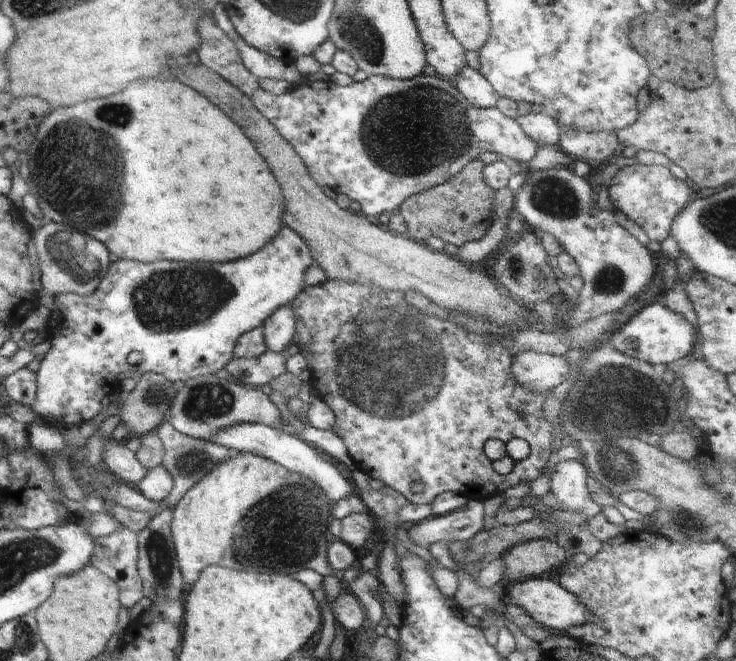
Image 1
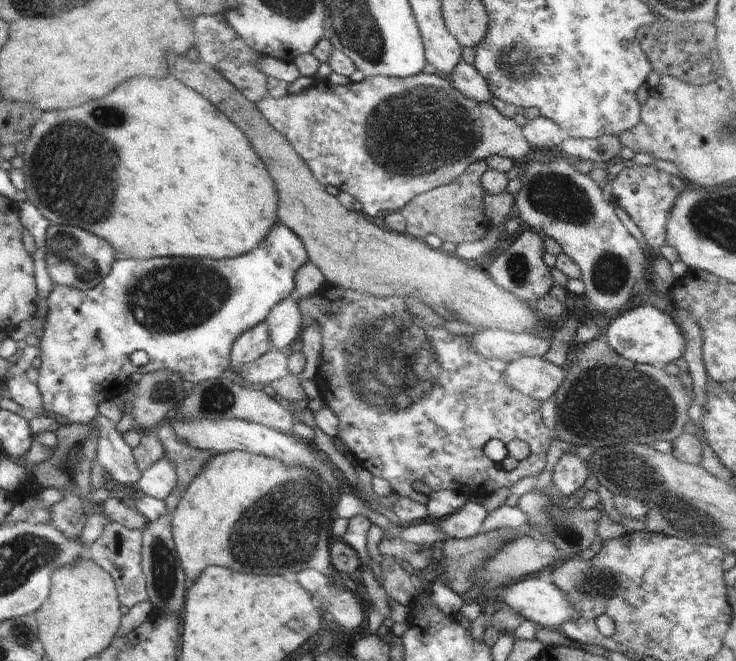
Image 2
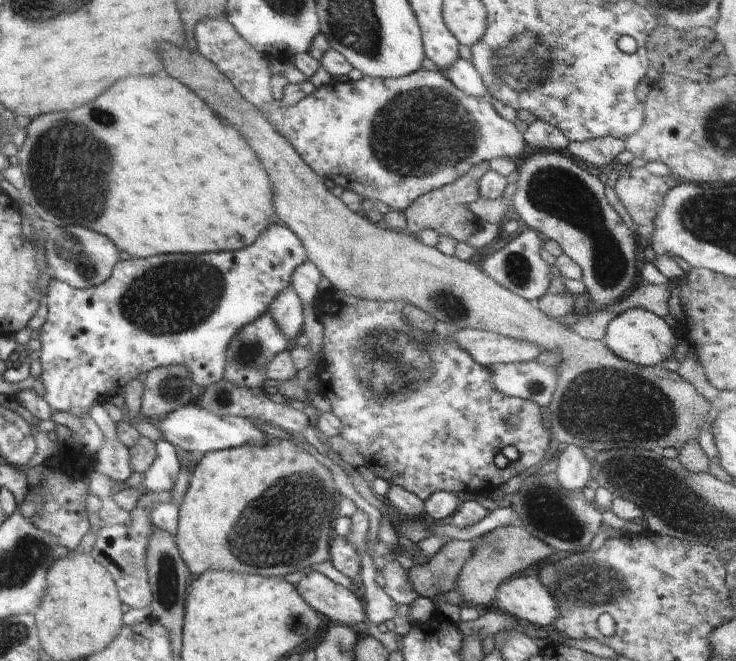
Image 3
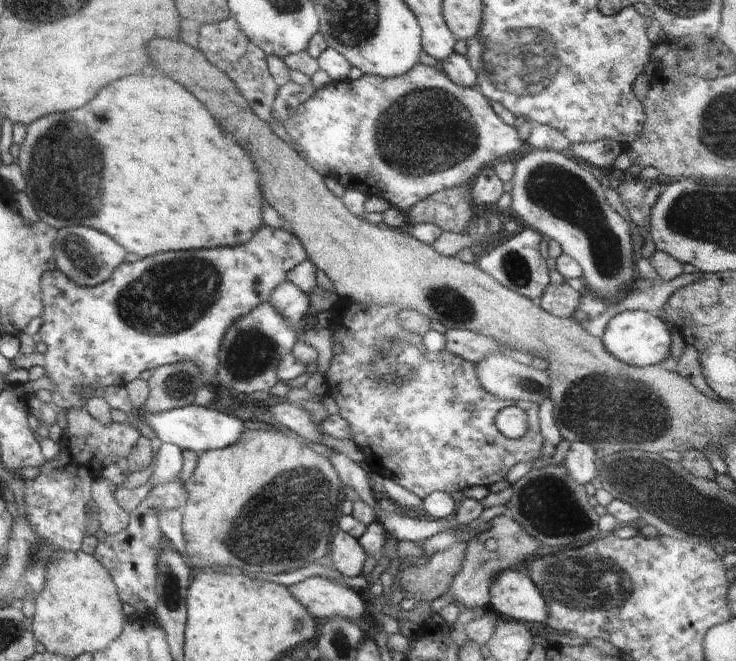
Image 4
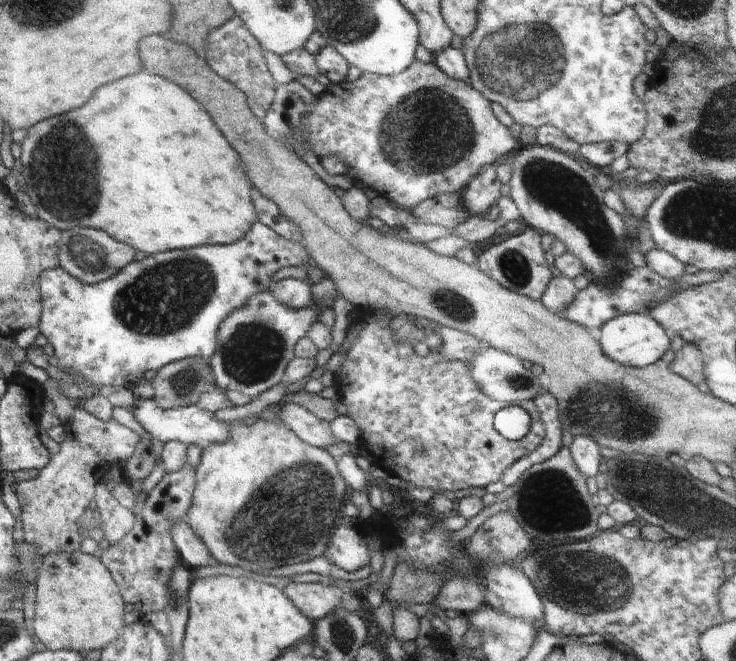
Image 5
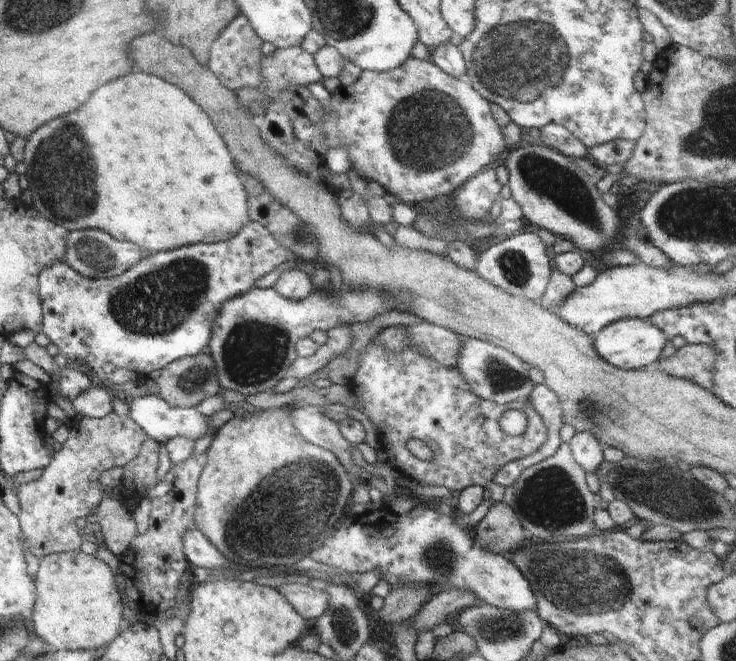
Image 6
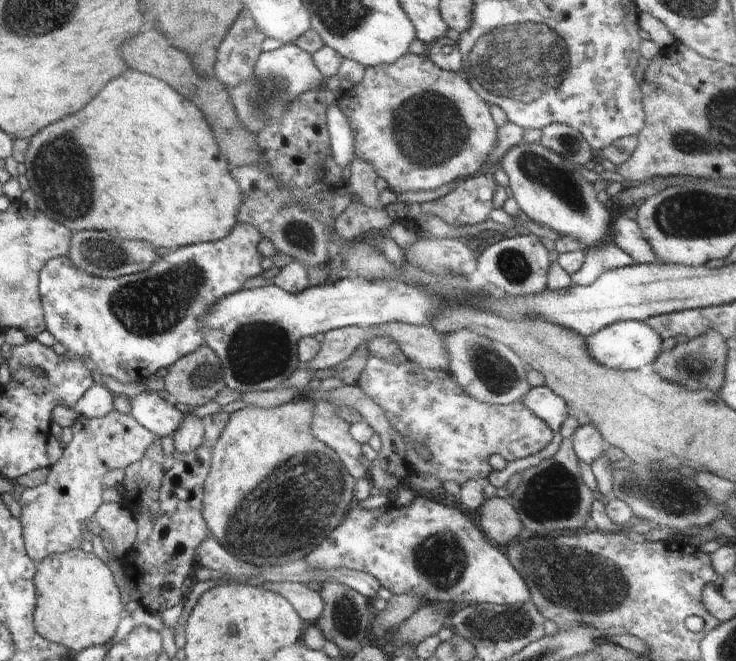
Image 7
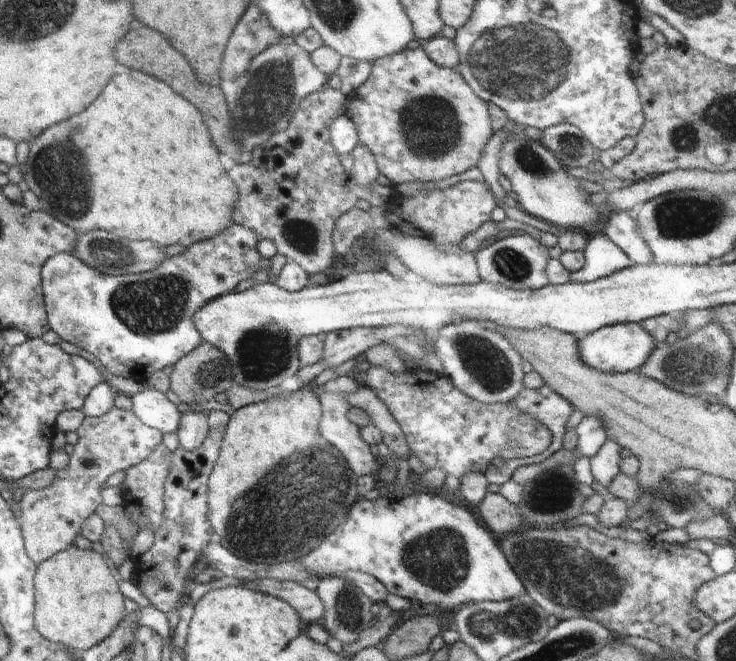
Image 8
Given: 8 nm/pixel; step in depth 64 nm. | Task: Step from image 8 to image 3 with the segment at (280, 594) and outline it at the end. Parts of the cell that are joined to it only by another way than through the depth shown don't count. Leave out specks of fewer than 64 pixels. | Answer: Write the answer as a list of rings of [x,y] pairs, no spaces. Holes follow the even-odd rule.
[[[312,570],[295,588],[316,613],[324,614],[338,625],[354,627],[365,620],[362,599],[320,572]]]

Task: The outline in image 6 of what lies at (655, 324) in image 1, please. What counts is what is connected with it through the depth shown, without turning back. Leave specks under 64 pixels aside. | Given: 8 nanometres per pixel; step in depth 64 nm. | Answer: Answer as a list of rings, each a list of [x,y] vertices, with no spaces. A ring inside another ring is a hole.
[[[627,317],[612,322],[602,328],[593,338],[596,353],[610,365],[622,369],[642,369],[657,364],[661,359],[663,348],[669,341],[658,326],[648,319],[639,317]]]

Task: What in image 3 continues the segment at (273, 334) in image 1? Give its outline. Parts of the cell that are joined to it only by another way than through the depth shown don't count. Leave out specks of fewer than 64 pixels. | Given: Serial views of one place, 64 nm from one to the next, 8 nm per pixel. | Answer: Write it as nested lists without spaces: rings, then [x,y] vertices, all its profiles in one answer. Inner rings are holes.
[[[291,286],[280,292],[268,312],[272,321],[277,325],[279,334],[282,334],[286,341],[291,342],[302,333],[304,328],[303,305]]]

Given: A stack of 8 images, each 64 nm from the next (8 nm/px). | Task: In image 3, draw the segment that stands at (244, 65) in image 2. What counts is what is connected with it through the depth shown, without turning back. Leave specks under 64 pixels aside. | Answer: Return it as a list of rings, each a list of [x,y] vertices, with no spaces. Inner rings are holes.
[[[226,16],[200,20],[196,24],[194,38],[198,45],[198,53],[216,66],[249,104],[265,114],[264,107],[274,100],[271,87],[272,72],[269,69],[268,59],[242,39],[242,36],[232,28]]]

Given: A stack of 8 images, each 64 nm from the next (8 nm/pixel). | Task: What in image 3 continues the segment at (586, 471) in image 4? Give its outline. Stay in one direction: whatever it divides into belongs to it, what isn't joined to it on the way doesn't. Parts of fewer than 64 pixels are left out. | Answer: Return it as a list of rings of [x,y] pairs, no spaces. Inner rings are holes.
[[[568,445],[560,453],[555,478],[562,489],[581,491],[592,478],[591,463],[582,448]]]

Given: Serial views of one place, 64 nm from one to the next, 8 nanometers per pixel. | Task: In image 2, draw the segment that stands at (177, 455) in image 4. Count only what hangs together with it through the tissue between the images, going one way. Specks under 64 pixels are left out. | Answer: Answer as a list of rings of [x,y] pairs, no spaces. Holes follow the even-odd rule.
[[[164,456],[151,468],[141,472],[135,485],[138,492],[145,496],[164,501],[177,486],[177,475],[171,461]]]

